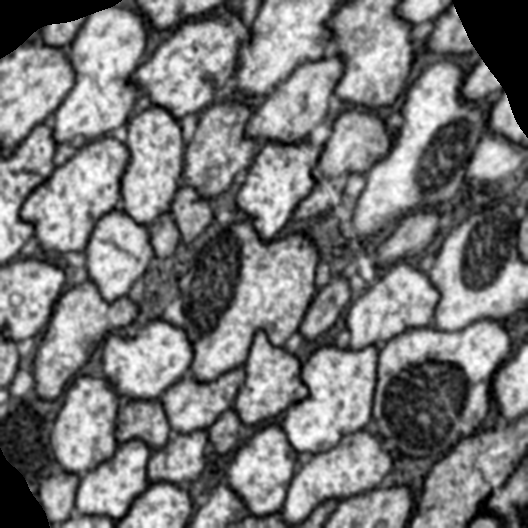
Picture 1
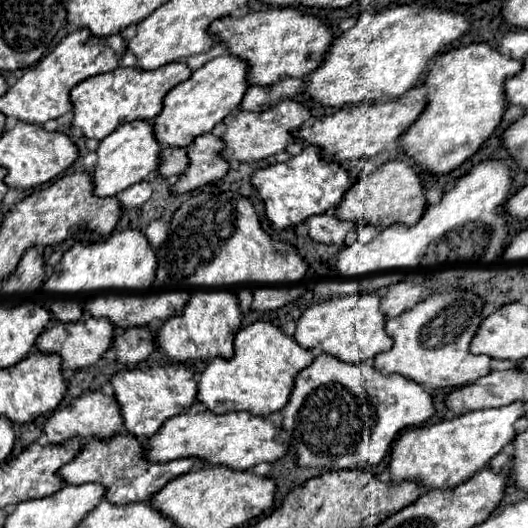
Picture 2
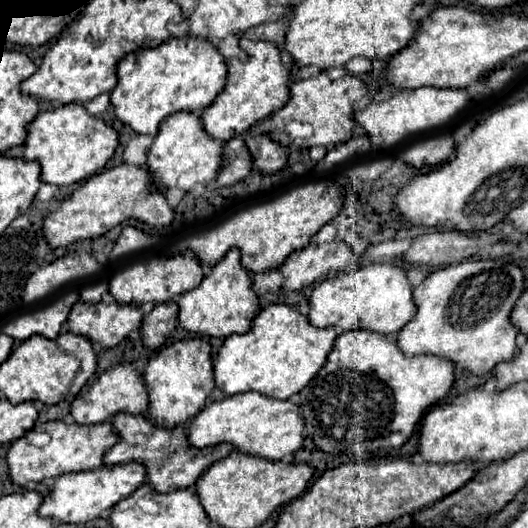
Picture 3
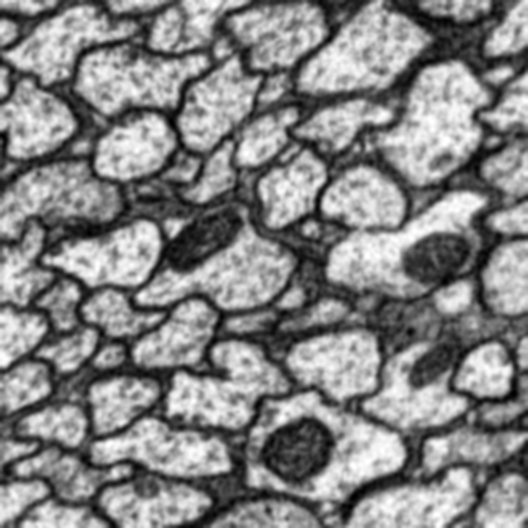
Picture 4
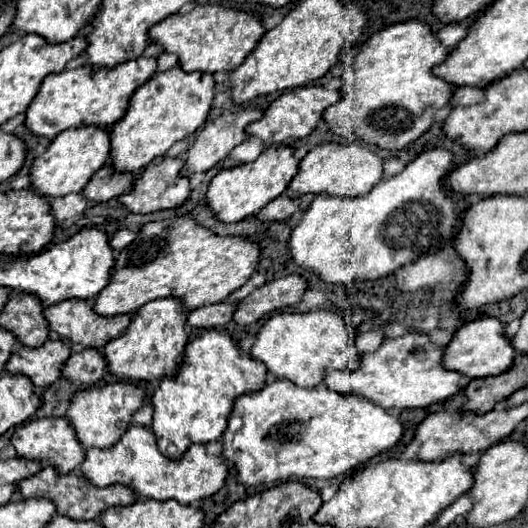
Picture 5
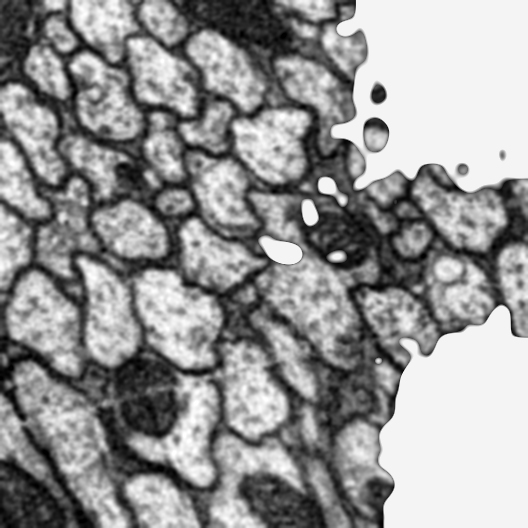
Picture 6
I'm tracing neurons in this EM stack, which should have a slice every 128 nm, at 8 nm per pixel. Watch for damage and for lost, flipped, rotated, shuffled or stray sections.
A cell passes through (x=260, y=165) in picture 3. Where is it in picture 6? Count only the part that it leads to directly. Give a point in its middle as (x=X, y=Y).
(x=412, y=239)

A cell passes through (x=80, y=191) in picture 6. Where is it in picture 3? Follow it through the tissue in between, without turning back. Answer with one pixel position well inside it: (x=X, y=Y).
(x=171, y=463)

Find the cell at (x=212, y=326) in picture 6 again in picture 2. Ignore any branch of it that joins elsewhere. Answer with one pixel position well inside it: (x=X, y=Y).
(x=259, y=380)

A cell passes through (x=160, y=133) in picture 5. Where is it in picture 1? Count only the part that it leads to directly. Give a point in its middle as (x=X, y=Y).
(x=156, y=144)

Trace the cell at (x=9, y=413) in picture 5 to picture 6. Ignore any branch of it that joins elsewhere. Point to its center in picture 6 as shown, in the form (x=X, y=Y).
(x=116, y=118)

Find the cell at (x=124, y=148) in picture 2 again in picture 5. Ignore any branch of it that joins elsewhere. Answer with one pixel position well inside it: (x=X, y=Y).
(x=74, y=156)

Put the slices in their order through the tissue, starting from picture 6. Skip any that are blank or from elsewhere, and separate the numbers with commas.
6, 3, 1, 2, 4, 5

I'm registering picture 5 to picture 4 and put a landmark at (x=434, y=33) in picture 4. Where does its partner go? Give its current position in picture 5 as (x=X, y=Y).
(x=400, y=0)

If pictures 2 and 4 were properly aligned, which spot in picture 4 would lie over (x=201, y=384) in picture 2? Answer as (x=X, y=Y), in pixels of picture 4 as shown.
(x=179, y=383)

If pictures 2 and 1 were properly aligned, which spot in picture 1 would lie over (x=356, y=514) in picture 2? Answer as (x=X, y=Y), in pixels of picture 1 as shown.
(x=478, y=491)

